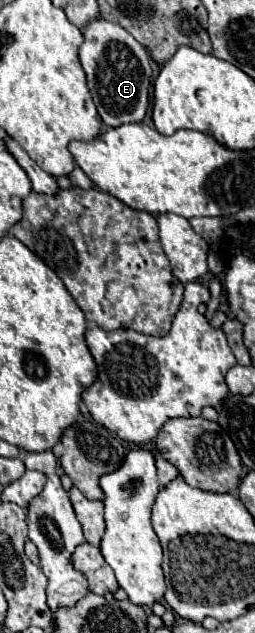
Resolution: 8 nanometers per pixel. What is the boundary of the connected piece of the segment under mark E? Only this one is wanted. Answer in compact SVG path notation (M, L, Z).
M95 19L83 29L83 45L79 49L79 59L83 71L87 73L87 85L93 95L95 107L109 127L119 127L123 123L137 123L145 117L149 107L149 85L151 85L151 65L147 49L121 25Z

